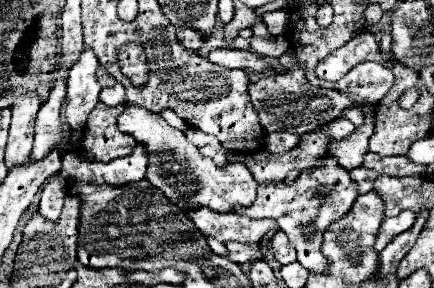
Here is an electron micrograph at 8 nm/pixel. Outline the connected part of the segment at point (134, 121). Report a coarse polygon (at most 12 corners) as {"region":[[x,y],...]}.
{"region":[[125,106],[145,178],[183,212],[253,204],[245,164],[213,164],[161,116]]}

